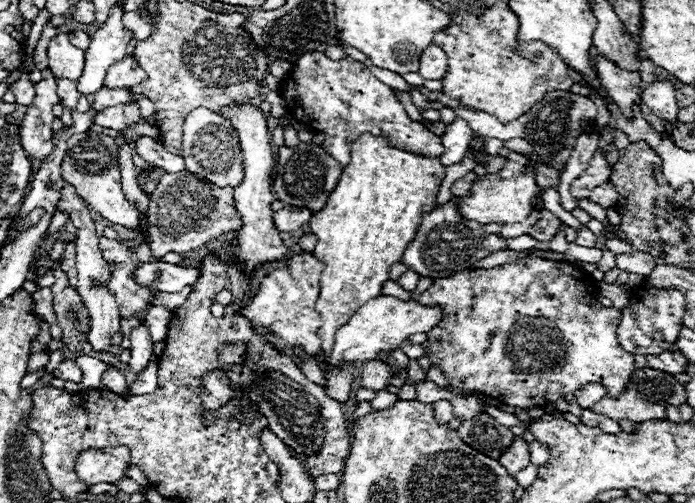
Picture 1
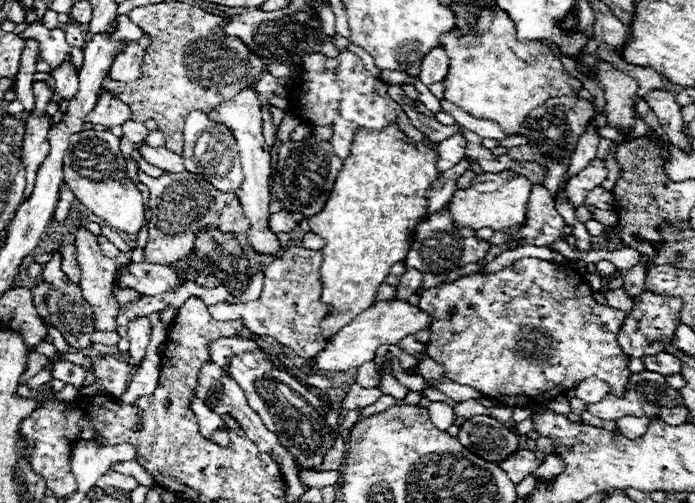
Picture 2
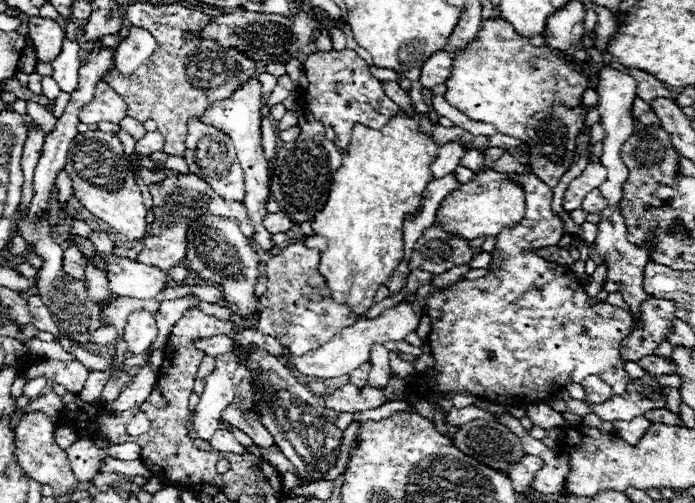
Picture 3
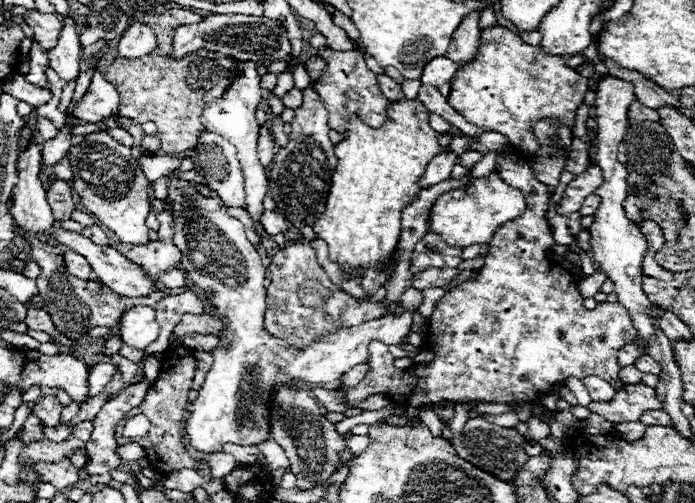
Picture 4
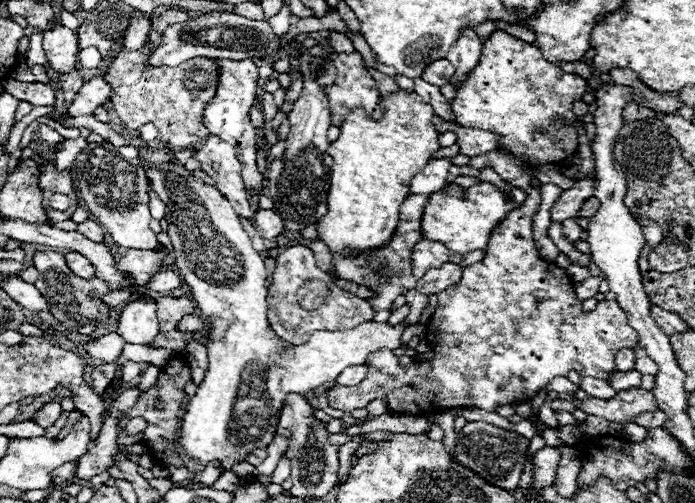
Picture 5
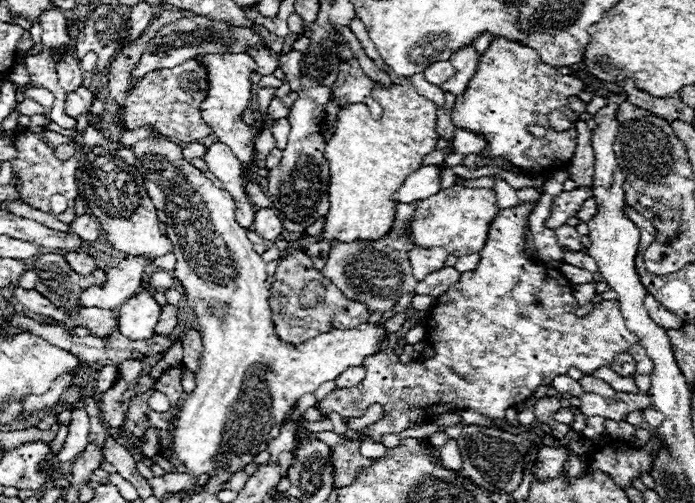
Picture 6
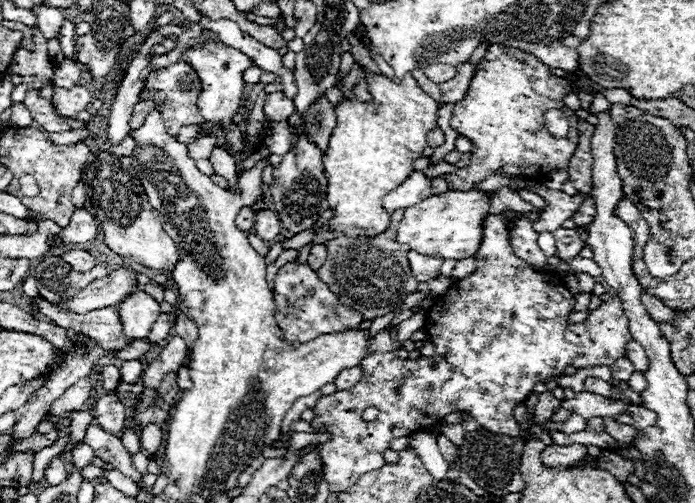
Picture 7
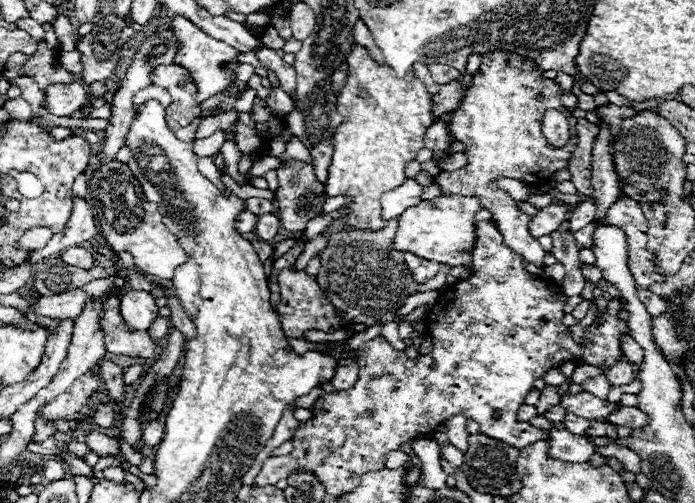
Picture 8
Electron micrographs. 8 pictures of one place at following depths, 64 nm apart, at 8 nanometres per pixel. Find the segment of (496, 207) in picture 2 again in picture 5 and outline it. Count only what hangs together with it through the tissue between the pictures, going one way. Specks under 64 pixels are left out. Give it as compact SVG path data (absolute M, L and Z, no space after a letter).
M478 182L470 188L448 186L438 194L432 194L422 216L422 234L430 240L444 242L452 252L466 254L470 250L480 250L488 246L490 234L498 222L502 222L510 210L518 208L526 200L526 194L520 188L512 188L508 194L496 184Z

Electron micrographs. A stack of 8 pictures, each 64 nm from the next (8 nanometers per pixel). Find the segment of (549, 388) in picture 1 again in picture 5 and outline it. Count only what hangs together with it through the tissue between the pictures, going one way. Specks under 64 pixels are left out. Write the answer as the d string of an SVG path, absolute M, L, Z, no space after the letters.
M488 152L482 156L474 156L470 160L472 168L492 166L504 182L510 186L520 188L528 194L526 202L510 214L504 222L500 222L492 236L490 246L486 246L486 254L478 264L472 264L464 270L462 280L438 294L438 306L428 322L429 336L434 338L434 360L422 362L422 364L410 364L400 366L398 358L390 350L376 350L366 360L368 374L366 378L354 386L334 386L328 390L328 404L338 410L356 410L364 408L370 400L382 398L390 402L392 412L396 414L426 414L430 412L442 412L448 408L484 408L492 410L500 404L512 404L518 400L518 404L528 402L536 396L538 390L546 388L548 382L552 382L558 376L566 376L570 370L580 372L580 376L594 376L594 378L606 378L616 372L614 370L614 356L622 348L634 348L638 344L638 334L634 328L628 326L628 318L618 306L616 300L604 300L598 302L598 306L592 312L582 312L582 304L574 292L574 282L566 274L566 270L558 268L556 264L546 262L534 242L532 236L532 224L534 216L540 208L542 194L540 186L532 184L532 170L528 166L522 166L518 158L506 152Z

